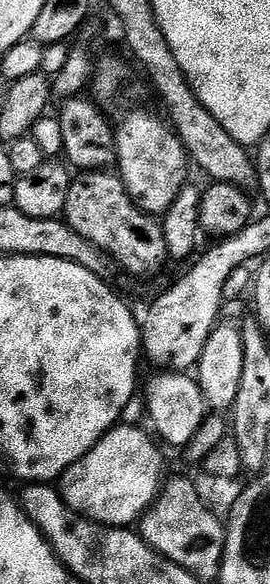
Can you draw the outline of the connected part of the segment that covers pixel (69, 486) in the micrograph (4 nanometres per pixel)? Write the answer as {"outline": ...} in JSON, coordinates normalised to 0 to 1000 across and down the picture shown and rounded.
{"outline":[[[441,724],[385,741],[289,791],[259,796],[222,818],[222,842],[256,872],[274,872],[304,885],[374,899],[481,902],[522,894],[526,880],[570,863],[600,841],[607,829],[600,808],[615,803],[615,789],[585,771],[589,757],[552,740],[544,741],[496,728]]]}

